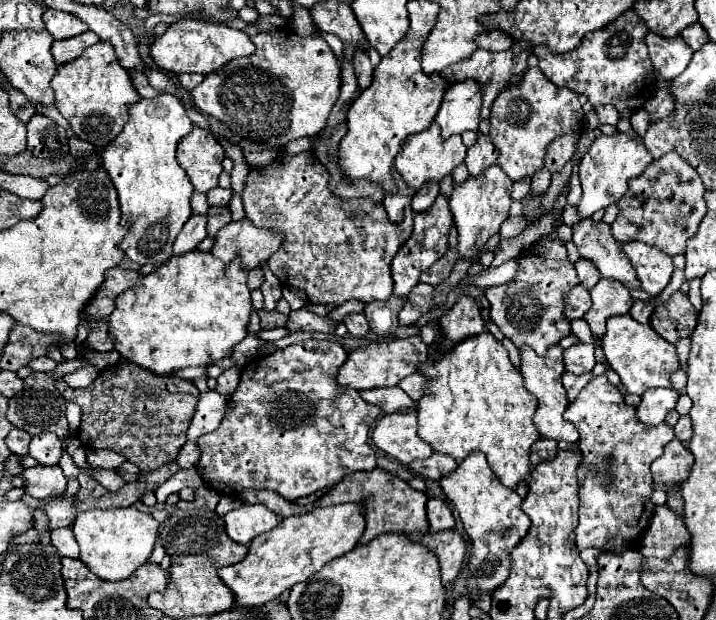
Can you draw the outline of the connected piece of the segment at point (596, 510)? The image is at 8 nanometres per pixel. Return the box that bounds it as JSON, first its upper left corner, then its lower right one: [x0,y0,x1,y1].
[564,375,674,553]

